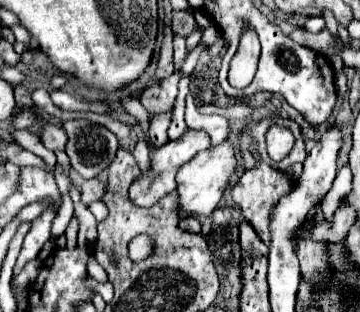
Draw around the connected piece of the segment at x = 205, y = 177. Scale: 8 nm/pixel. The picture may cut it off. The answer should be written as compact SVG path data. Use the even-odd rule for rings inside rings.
M228 141L220 143L212 151L200 151L196 157L192 157L190 163L182 165L182 169L176 175L178 183L178 217L190 217L190 215L210 215L216 207L218 201L222 199L222 193L228 187L230 177L236 171L236 157Z

